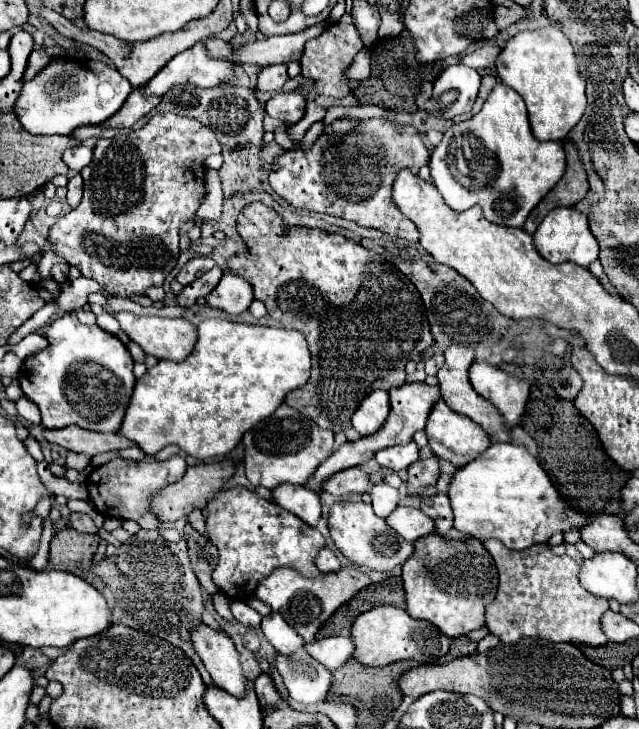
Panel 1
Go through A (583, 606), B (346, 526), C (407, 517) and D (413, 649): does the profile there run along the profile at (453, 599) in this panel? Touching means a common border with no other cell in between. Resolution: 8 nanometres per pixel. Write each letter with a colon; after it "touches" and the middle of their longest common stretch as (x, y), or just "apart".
A: touches (497, 579)
B: touches (412, 554)
C: touches (425, 535)
D: touches (429, 622)

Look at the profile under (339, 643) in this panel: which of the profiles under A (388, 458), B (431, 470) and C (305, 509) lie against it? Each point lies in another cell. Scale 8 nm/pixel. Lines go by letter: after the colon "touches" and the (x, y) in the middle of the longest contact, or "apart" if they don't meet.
A: apart
B: apart
C: apart

